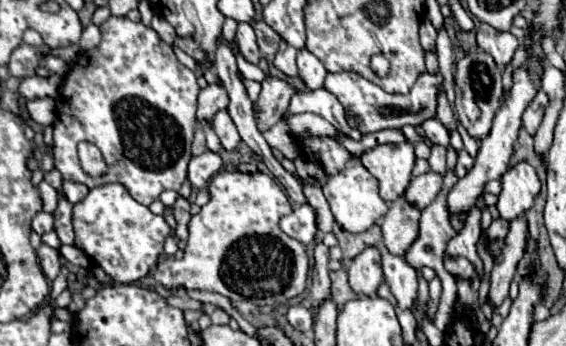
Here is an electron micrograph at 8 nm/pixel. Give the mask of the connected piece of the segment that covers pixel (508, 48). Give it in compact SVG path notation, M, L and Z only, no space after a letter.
M486 23L478 25L476 41L484 53L488 53L496 59L496 65L500 67L500 71L504 71L504 67L512 61L514 51L518 49L518 39L512 33L496 31L494 27L490 27Z

